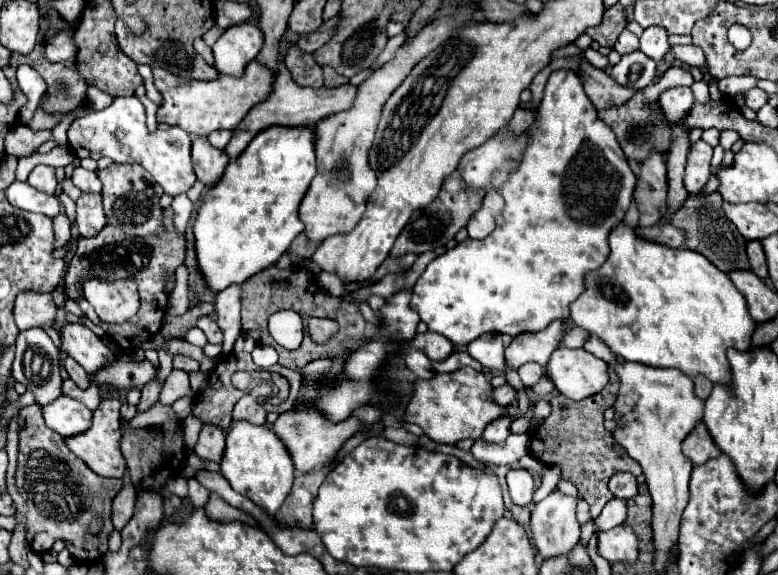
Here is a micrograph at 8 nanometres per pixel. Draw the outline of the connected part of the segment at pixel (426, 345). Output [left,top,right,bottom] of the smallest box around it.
[408,332,452,360]

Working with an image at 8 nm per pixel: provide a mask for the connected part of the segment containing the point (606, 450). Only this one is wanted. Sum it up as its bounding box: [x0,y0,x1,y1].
[530,372,642,518]

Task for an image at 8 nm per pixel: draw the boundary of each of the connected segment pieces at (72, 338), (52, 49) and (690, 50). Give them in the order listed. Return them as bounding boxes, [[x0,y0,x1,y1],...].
[[60,322,114,374],[46,24,76,62],[670,44,706,68]]

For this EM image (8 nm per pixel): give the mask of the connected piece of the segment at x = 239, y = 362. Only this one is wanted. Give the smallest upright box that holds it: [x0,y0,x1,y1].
[194,352,258,430]

